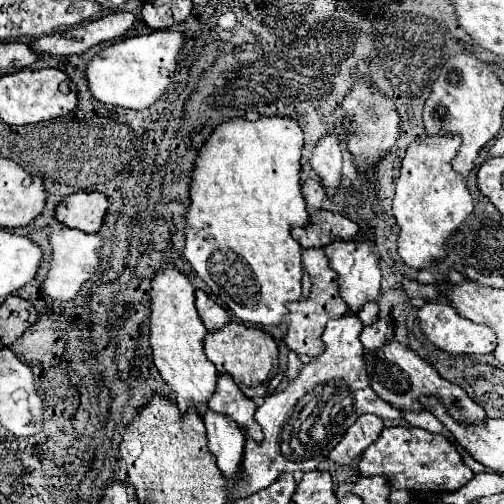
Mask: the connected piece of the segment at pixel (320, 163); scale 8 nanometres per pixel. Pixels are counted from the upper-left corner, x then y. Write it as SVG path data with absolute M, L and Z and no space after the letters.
M325 136L317 142L313 156L311 156L311 166L313 170L321 176L327 196L331 202L335 202L335 196L341 190L341 146L337 138Z

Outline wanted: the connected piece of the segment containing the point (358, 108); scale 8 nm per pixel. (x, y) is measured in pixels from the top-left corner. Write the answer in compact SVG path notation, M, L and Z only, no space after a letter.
M359 80L351 88L351 92L345 98L345 102L341 104L341 108L345 110L345 114L349 114L353 118L353 122L347 126L347 130L349 130L347 150L355 156L357 162L361 162L361 166L375 164L377 158L383 158L387 154L387 150L399 138L399 122L401 120L395 112L393 102L387 100L383 94L379 94L375 88L371 88L365 80Z

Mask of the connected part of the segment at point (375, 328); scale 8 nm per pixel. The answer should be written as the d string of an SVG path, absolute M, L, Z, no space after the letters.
M379 318L373 326L367 326L363 328L361 332L361 342L363 342L363 348L367 354L379 350L385 346L387 338L385 338L385 330L387 330L387 322L383 318Z

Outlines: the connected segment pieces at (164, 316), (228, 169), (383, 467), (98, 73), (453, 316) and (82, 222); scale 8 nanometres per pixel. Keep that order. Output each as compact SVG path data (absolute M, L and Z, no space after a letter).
M165 266L151 282L151 334L149 342L153 346L153 360L163 380L175 394L175 402L181 414L195 408L201 416L207 410L207 402L217 388L217 368L209 362L203 350L203 338L207 328L203 326L195 308L195 288L191 282L173 266Z
M261 116L255 122L235 118L215 128L195 162L185 258L209 286L211 298L221 300L221 306L247 326L251 326L251 316L283 316L285 320L285 304L301 298L301 246L291 236L295 226L311 226L311 214L301 192L301 150L303 132L291 118Z
M413 426L385 428L365 452L359 462L361 476L385 474L397 490L441 490L451 492L473 478L471 468L463 462L455 446L437 434Z
M153 30L145 36L127 38L105 50L101 50L87 64L87 80L93 98L103 104L123 106L131 110L145 110L159 102L159 98L171 88L173 74L179 66L179 54L185 48L185 36L175 30Z
M427 302L419 308L419 322L421 322L421 330L425 332L425 336L439 346L441 350L449 352L449 354L491 354L497 346L495 340L495 332L483 324L475 324L469 322L467 318L463 318L453 306L449 306L447 302Z
M79 192L67 196L57 206L57 218L69 228L77 228L83 232L99 232L105 214L109 208L109 198L99 192Z

